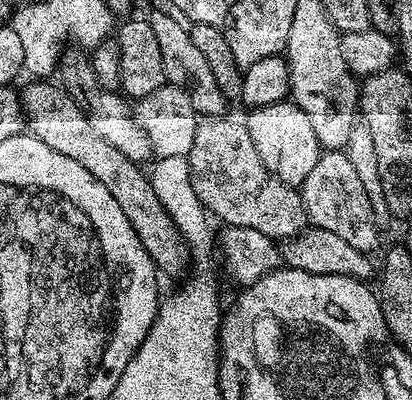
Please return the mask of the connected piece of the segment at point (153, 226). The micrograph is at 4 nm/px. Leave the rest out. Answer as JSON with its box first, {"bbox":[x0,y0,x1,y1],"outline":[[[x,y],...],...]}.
{"bbox":[21,80,192,283],"outline":[[[30,80],[26,87],[21,87],[22,113],[25,125],[29,133],[40,139],[48,148],[60,152],[60,156],[68,156],[68,160],[76,160],[108,192],[112,192],[112,200],[120,204],[124,216],[132,224],[136,236],[140,236],[140,244],[148,252],[148,256],[154,261],[154,268],[158,271],[159,279],[163,283],[181,283],[187,277],[192,266],[192,252],[186,244],[186,239],[176,228],[172,216],[160,204],[156,192],[150,184],[150,179],[139,163],[128,160],[124,152],[112,148],[108,140],[93,130],[92,124],[88,124],[88,116],[76,104],[76,100],[63,90],[61,85],[50,83],[50,80]]]}

